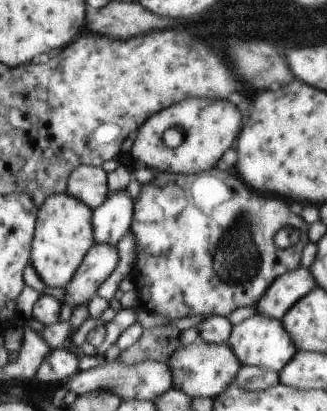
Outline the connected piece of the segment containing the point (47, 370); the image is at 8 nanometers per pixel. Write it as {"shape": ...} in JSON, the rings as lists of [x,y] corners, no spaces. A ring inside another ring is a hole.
{"shape":[[[64,347],[60,350],[50,350],[40,363],[32,381],[48,384],[68,381],[80,371],[77,356]]]}

